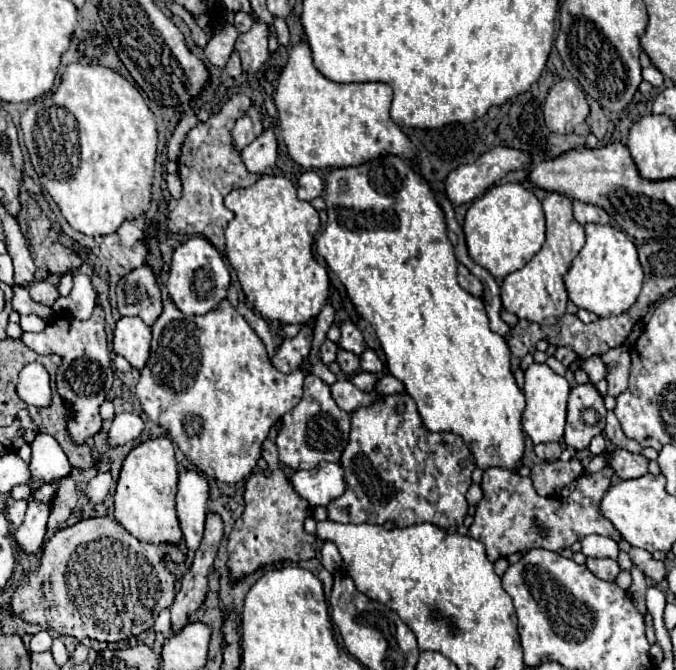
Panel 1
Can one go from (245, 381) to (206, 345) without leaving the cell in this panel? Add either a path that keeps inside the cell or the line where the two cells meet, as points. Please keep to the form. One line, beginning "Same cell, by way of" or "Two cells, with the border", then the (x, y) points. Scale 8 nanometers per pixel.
Same cell, by way of (229, 359)

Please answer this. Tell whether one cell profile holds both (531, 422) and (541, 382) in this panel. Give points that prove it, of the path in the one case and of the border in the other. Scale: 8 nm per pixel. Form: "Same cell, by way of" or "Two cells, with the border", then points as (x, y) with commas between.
Same cell, by way of (538, 403)

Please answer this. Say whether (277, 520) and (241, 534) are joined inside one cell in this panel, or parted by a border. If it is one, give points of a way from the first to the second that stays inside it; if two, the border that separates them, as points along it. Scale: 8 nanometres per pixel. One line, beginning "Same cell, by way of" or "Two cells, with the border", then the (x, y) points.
Same cell, by way of (259, 529)

